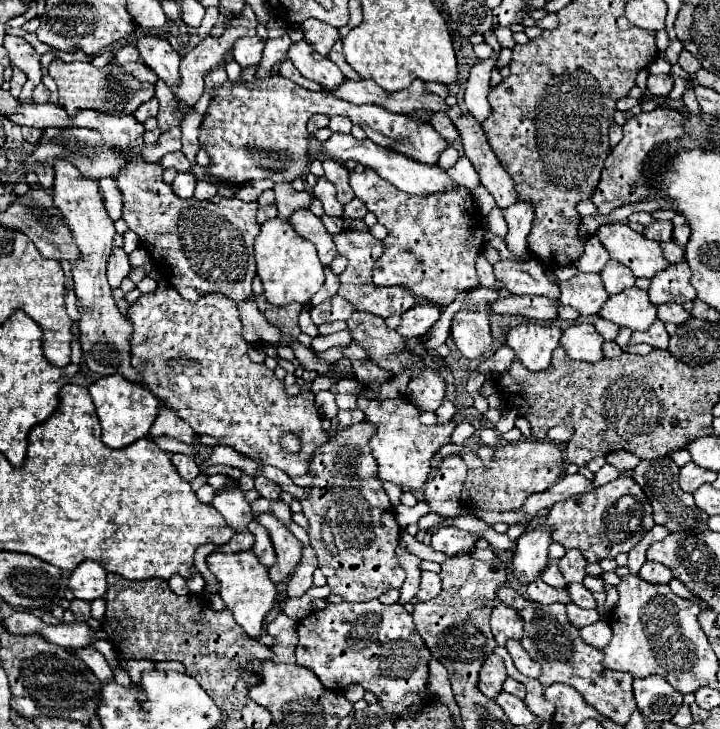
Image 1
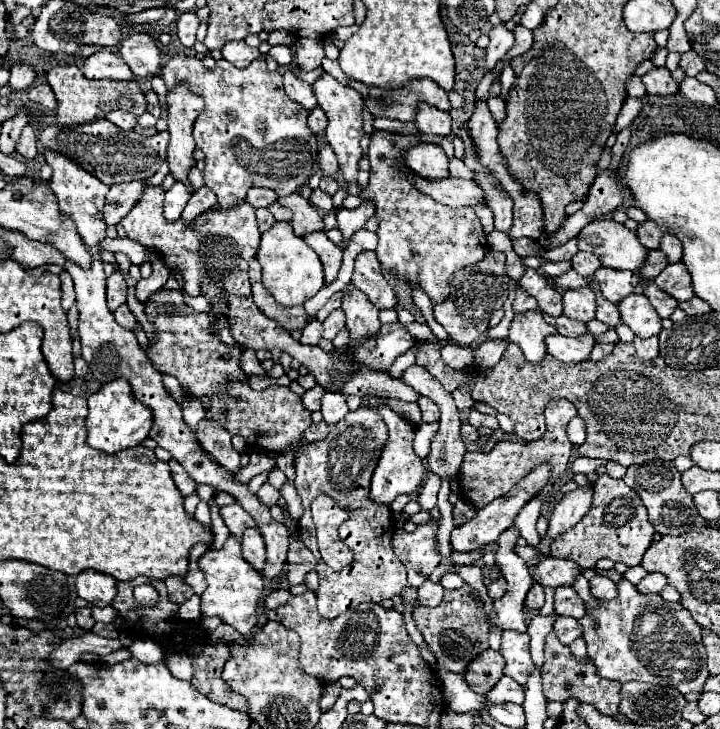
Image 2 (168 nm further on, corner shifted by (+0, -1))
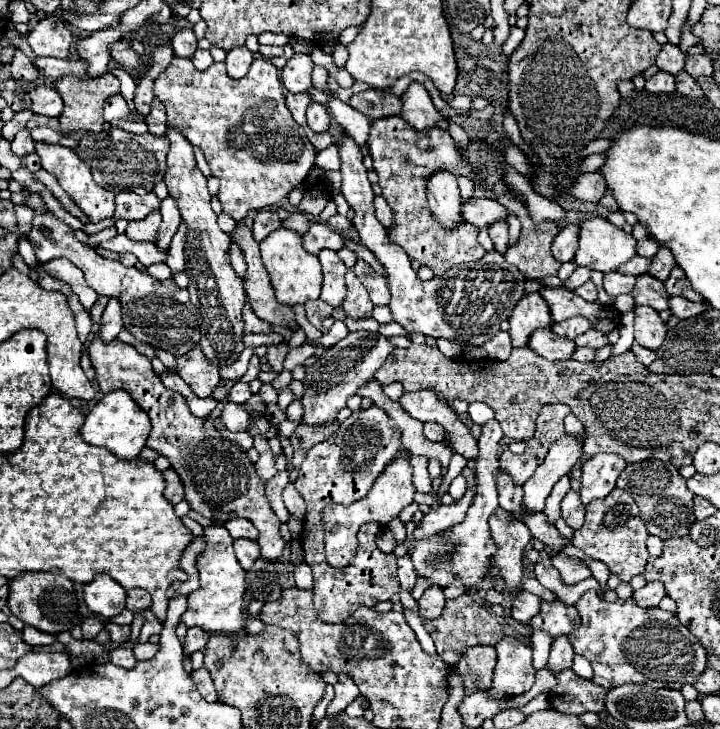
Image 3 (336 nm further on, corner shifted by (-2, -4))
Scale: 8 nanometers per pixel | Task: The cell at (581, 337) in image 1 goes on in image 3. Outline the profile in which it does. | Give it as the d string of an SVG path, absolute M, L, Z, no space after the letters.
M537 329L531 333L527 347L533 349L539 357L549 361L565 361L575 351L575 343L555 335L551 329Z

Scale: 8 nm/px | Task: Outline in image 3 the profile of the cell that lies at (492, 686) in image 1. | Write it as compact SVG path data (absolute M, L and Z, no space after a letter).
M489 645L469 647L457 663L457 673L465 681L465 695L475 691L487 691L491 687L491 675L495 669L495 649Z

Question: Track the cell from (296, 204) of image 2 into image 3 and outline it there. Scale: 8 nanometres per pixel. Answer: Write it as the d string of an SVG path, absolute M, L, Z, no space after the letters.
M311 223L307 235L303 235L303 245L311 255L319 255L323 249L339 251L345 247L345 237L331 231L325 223Z

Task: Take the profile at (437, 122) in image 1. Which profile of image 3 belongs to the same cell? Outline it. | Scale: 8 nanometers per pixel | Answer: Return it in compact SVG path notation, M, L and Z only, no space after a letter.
M411 83L401 97L403 97L401 99L403 109L401 109L399 117L405 119L417 131L421 131L425 127L435 127L435 123L443 119L437 113L435 105L429 99L429 93L425 91L425 87L421 83Z

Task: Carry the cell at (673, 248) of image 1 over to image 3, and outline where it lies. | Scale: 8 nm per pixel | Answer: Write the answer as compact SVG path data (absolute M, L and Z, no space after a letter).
M635 255L633 259L629 259L627 263L623 263L617 271L619 273L623 273L625 275L625 271L627 271L627 275L633 275L633 277L637 277L637 275L643 275L643 273L647 273L647 267L649 267L649 263L651 263L651 259L643 259L643 257L639 257L639 255Z

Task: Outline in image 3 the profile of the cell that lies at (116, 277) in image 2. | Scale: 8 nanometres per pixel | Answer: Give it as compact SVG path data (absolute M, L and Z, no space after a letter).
M109 299L105 311L103 311L103 319L101 319L101 339L105 343L111 343L113 339L117 339L119 331L123 329L123 319L121 319L121 307L117 299Z

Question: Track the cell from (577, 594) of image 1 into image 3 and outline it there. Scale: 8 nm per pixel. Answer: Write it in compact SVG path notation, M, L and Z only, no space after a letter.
M551 601L551 603L541 603L539 615L533 617L529 625L533 629L549 633L551 639L555 641L557 637L569 635L571 631L575 631L575 627L579 627L579 615L575 613L573 607L563 607L561 603Z

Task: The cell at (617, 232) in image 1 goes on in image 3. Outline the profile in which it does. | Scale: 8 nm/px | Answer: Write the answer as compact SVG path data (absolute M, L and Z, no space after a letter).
M587 219L579 223L579 249L575 263L579 267L611 273L635 257L635 239L605 219Z

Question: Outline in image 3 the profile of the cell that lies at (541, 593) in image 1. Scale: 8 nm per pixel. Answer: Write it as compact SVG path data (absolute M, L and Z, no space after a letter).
M519 591L511 603L511 617L519 623L527 623L527 619L531 619L531 615L535 615L535 611L539 611L539 599L535 599L535 595L527 593L527 591Z

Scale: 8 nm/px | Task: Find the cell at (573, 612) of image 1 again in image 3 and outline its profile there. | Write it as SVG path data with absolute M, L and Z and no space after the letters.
M555 639L553 647L551 647L551 655L549 655L549 663L547 667L551 667L549 671L553 675L565 671L565 669L571 669L573 665L573 647L569 643L569 639Z

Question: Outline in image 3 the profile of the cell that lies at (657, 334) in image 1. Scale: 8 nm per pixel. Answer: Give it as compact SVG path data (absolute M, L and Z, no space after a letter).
M633 343L633 347L631 347L631 351L635 353L635 357L637 357L637 361L639 363L643 363L645 367L649 367L653 361L655 361L655 353L651 351L651 349L645 349L645 347L641 347L639 343Z

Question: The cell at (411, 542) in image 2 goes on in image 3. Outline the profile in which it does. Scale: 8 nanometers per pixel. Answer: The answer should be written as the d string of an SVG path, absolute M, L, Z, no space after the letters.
M469 487L465 491L465 495L457 501L453 501L451 505L439 505L439 507L431 509L423 517L421 527L415 529L415 539L431 537L435 533L445 531L447 527L453 527L455 523L461 523L467 515L467 509L473 505L473 497L475 497L475 487Z

